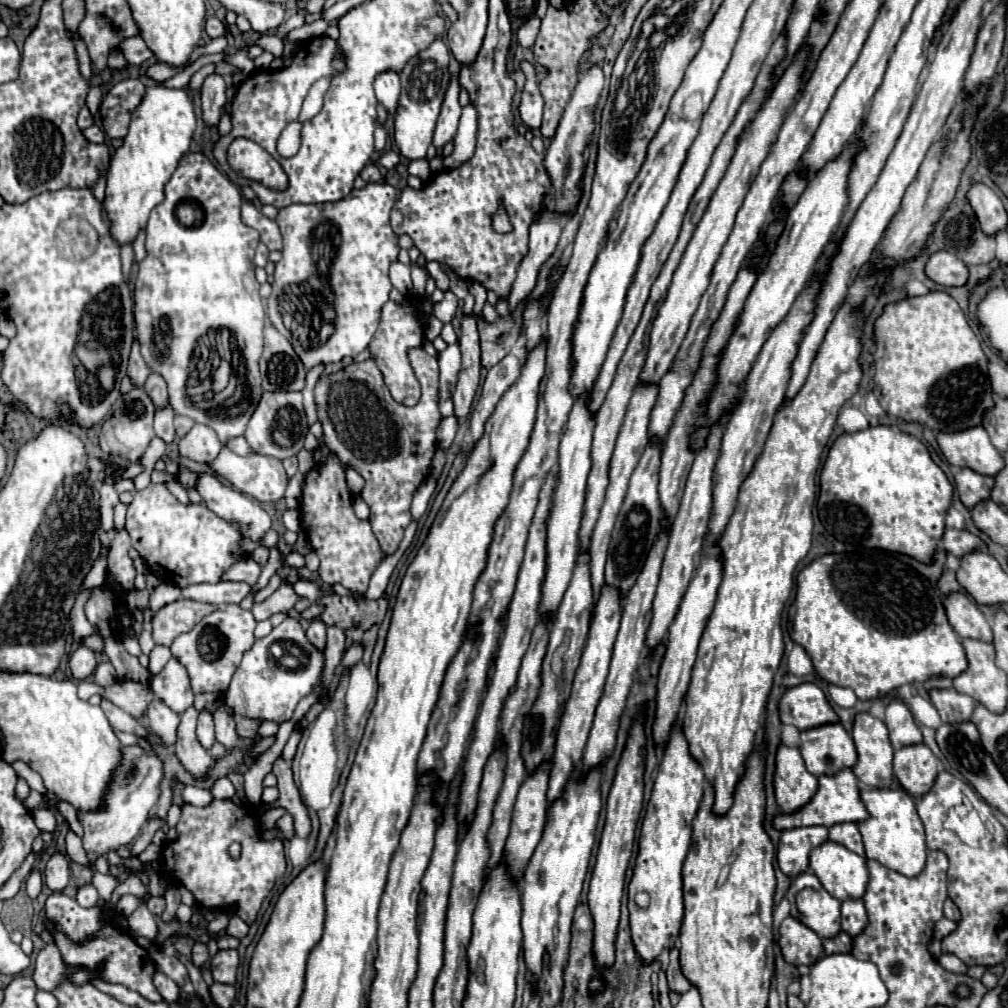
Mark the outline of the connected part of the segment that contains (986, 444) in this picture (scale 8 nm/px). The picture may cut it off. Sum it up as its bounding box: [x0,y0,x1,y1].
[938,427,1004,477]

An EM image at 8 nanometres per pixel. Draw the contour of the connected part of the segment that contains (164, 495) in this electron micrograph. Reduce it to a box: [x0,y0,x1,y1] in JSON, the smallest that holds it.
[126,483,246,589]

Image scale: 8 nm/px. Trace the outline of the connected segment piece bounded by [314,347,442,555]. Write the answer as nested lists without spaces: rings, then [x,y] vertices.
[[[414,347],[408,351],[408,361],[422,387],[422,397],[412,407],[410,439],[404,419],[394,413],[398,403],[384,385],[374,357],[352,363],[338,373],[326,373],[314,387],[318,421],[324,427],[326,445],[346,467],[352,467],[366,479],[362,499],[370,507],[370,523],[384,555],[392,555],[398,549],[404,529],[412,521],[410,501],[428,475],[436,451],[436,427],[442,419],[438,411],[438,359],[428,355],[422,347]]]

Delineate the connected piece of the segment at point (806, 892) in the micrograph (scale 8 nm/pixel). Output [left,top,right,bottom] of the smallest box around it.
[786,871,840,939]

